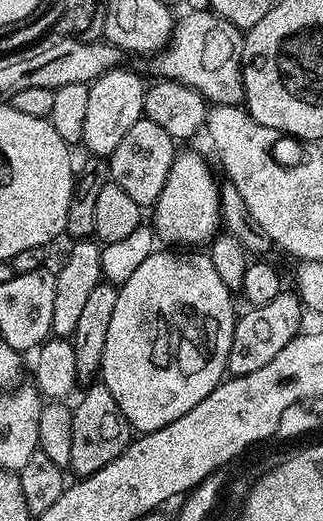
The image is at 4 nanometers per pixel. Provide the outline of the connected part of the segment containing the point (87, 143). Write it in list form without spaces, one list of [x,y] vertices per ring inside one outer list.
[[[119,65],[113,71],[104,73],[99,79],[89,84],[88,110],[84,117],[84,133],[81,146],[90,150],[94,157],[108,157],[120,145],[121,139],[128,134],[128,129],[143,118],[144,97],[146,96],[147,80],[142,80],[126,65]]]

